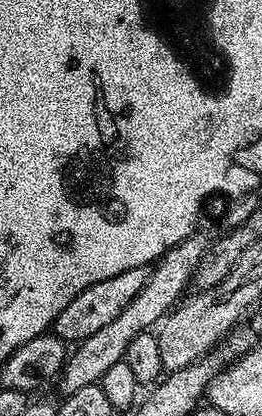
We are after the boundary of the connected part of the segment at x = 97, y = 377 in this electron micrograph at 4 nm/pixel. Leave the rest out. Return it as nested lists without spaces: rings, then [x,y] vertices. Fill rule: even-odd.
[[[192,233],[163,254],[157,260],[157,266],[154,268],[156,271],[152,270],[148,274],[145,289],[141,289],[141,293],[137,293],[137,297],[133,297],[133,301],[129,301],[125,309],[121,309],[121,313],[111,324],[85,337],[83,342],[68,354],[67,362],[63,364],[62,372],[57,379],[60,396],[66,397],[77,393],[77,389],[102,384],[105,373],[109,373],[109,368],[123,362],[125,349],[129,349],[129,341],[133,341],[137,333],[152,330],[163,316],[184,298],[188,290],[186,287],[192,286],[197,265],[209,246],[209,239],[199,234]]]

